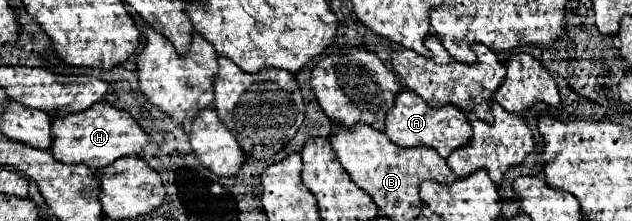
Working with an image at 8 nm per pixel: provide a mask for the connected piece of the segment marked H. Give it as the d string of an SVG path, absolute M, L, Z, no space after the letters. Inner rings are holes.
M97 102L85 112L69 114L65 118L55 118L51 124L53 136L53 158L65 164L85 164L91 170L105 168L117 158L129 154L141 154L149 144L147 132L137 126L137 122L125 112L107 102Z

